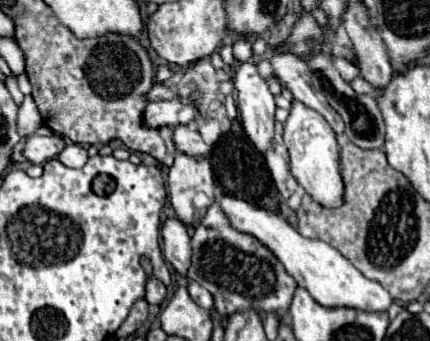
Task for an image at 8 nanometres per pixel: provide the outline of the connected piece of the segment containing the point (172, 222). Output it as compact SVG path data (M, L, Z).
M166 218L162 224L162 238L164 238L164 258L174 266L176 272L182 276L190 266L190 236L186 226L178 218Z

